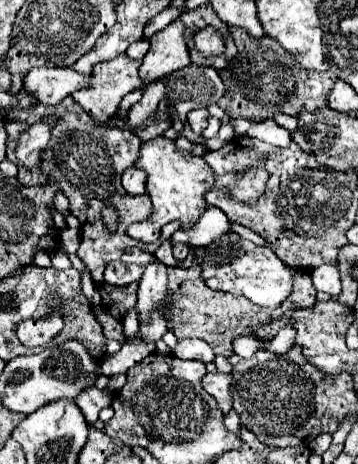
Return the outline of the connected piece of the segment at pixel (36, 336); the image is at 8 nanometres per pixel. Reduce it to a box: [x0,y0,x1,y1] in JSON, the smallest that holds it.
[18,309,62,347]

